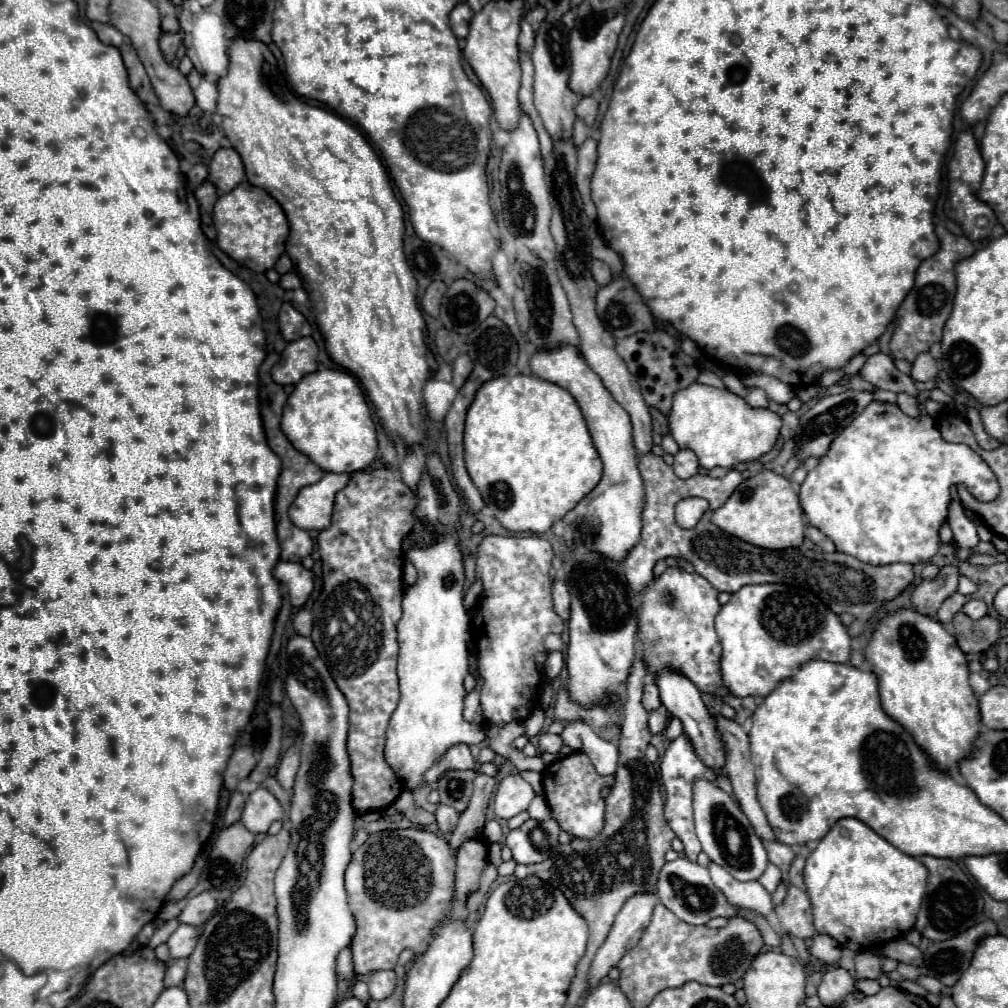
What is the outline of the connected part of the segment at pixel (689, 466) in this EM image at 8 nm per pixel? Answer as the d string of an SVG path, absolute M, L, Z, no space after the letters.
M680 450L676 456L674 456L674 474L682 480L686 478L692 478L694 474L698 474L698 458L692 450Z

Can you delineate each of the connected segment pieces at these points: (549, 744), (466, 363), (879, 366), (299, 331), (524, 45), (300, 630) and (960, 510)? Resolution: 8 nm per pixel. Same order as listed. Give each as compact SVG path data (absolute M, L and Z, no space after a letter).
M540 734L540 744L538 748L542 752L550 752L550 754L556 754L560 748L562 748L562 738L558 734Z
M462 354L462 356L458 356L456 360L454 360L454 378L452 378L452 384L456 386L456 388L462 388L462 384L466 382L466 378L470 376L470 372L472 372L472 360L466 356L466 354Z
M874 354L874 356L870 356L860 374L862 374L864 380L876 384L882 390L908 392L908 394L916 394L918 392L910 376L902 374L898 368L894 372L894 360L888 354Z
M286 302L280 308L280 332L282 332L284 340L292 342L302 336L310 336L312 326L306 322L306 318L292 304Z
M522 20L522 32L520 32L518 46L520 46L522 52L532 54L532 48L534 48L534 28L526 20Z
M298 610L294 616L294 630L300 636L310 636L312 632L312 614L308 610Z
M952 500L948 508L948 524L954 532L954 542L960 548L972 550L978 546L978 534L976 534L976 524L964 514L964 506L958 500Z

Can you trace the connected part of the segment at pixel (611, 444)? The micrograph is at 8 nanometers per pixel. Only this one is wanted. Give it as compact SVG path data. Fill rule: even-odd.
M562 344L560 348L552 350L536 350L530 356L530 368L532 374L536 374L538 378L554 382L574 396L588 424L594 448L604 464L604 476L598 482L598 486L574 510L570 510L564 516L562 520L566 526L564 540L568 546L586 542L592 550L608 558L624 560L628 550L640 540L640 528L642 528L640 514L644 508L644 484L638 472L636 448L632 444L630 418L626 410L618 402L614 402L610 392L604 388L600 376L596 376L596 372L588 368L586 360L582 358L576 346Z

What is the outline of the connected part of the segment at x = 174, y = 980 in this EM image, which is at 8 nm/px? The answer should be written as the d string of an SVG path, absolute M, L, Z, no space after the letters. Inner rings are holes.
M186 958L174 960L172 964L168 964L166 976L164 976L164 986L166 986L166 988L180 986L182 980L184 980L184 976L186 976L186 966L188 966L188 960L186 960Z

